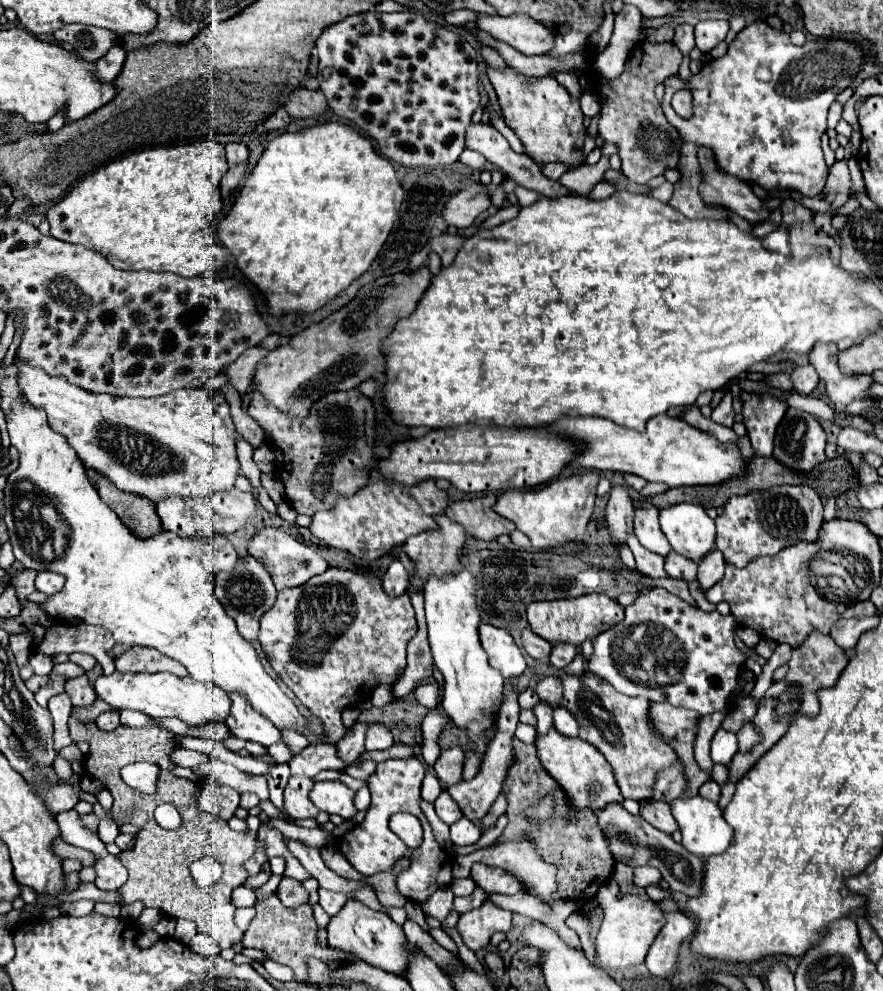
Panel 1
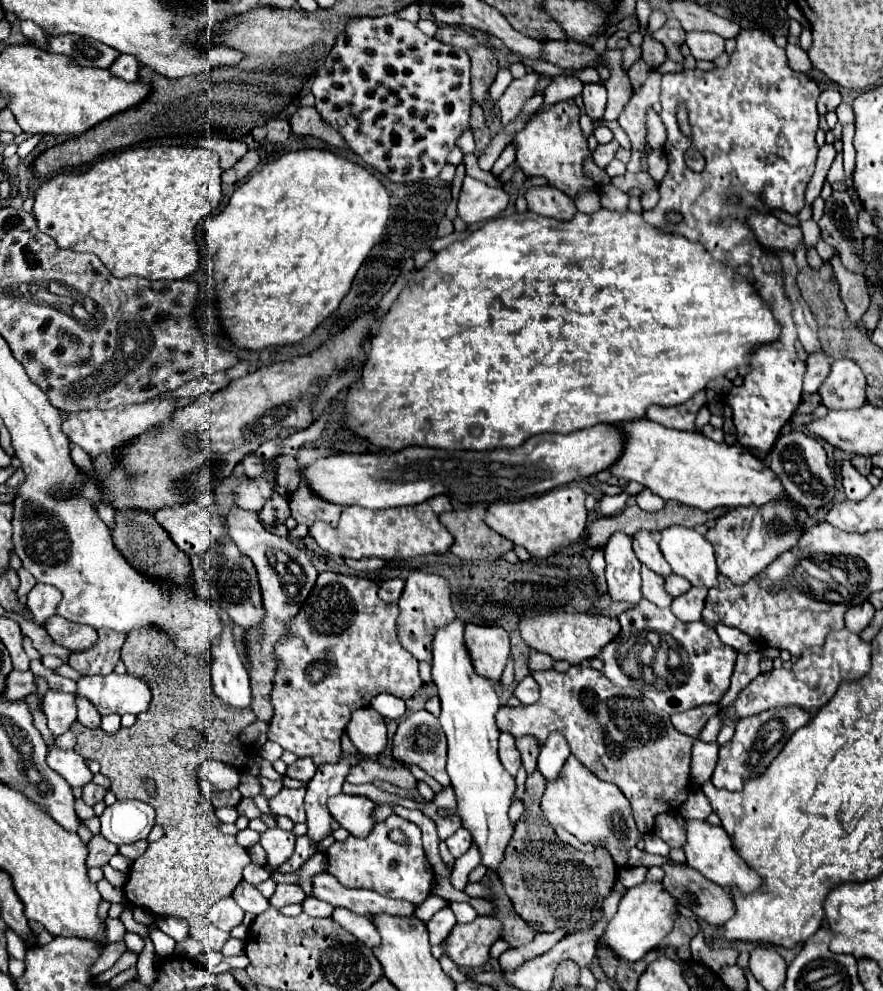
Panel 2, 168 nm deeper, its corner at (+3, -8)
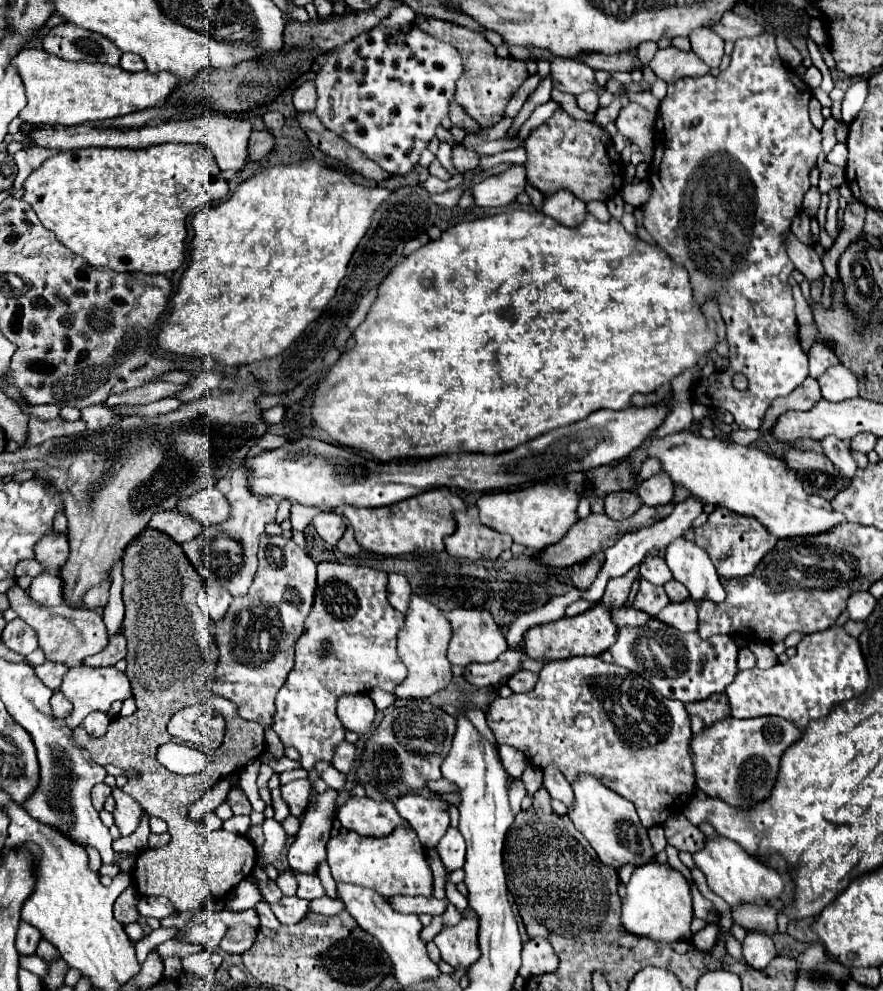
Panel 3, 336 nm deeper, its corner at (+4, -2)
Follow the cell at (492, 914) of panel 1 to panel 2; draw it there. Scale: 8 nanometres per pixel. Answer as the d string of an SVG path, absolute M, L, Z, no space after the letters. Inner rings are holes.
M477 916L471 924L455 924L447 938L447 952L459 968L477 968L489 960L489 948L503 934L495 916Z

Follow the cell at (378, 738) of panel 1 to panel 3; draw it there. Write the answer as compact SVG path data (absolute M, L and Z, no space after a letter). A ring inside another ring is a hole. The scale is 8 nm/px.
M344 694L338 700L338 718L346 730L368 732L372 728L376 706L368 694Z

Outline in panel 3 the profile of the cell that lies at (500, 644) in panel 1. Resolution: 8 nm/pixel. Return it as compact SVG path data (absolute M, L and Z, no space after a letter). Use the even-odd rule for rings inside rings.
M444 610L444 616L448 618L452 626L452 638L448 644L448 660L458 666L466 666L472 662L494 662L502 652L508 650L504 636L500 634L494 618L486 610Z

